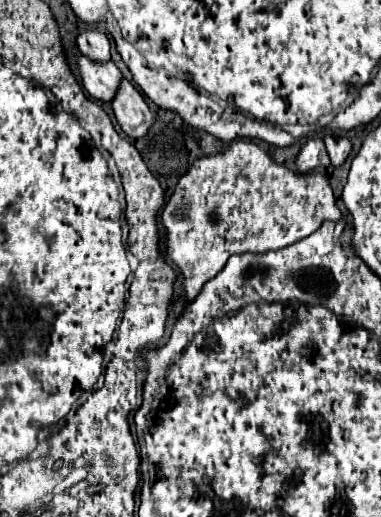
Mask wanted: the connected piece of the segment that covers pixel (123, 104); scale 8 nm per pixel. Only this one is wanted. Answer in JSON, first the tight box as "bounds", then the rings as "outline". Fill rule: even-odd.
{"bounds":[112,79,154,139],"outline":[[[122,79],[118,95],[112,101],[112,109],[120,129],[132,139],[146,137],[154,123],[154,113],[150,111],[142,93],[128,79]]]}

